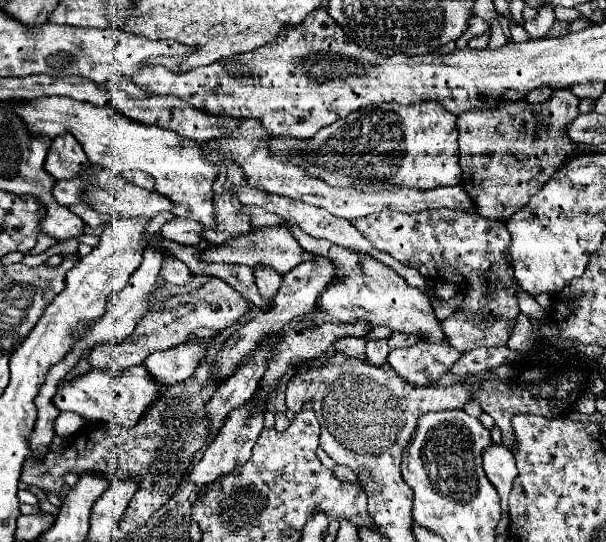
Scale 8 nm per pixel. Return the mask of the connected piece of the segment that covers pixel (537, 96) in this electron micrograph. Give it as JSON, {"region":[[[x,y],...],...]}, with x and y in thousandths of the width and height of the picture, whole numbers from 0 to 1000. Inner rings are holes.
{"region":[[[896,161],[896,164],[883,164],[883,168],[876,168],[876,172],[866,172],[866,183],[870,183],[873,190],[899,190],[903,179],[909,179],[909,175],[913,175],[913,168],[903,164],[903,161]]]}

